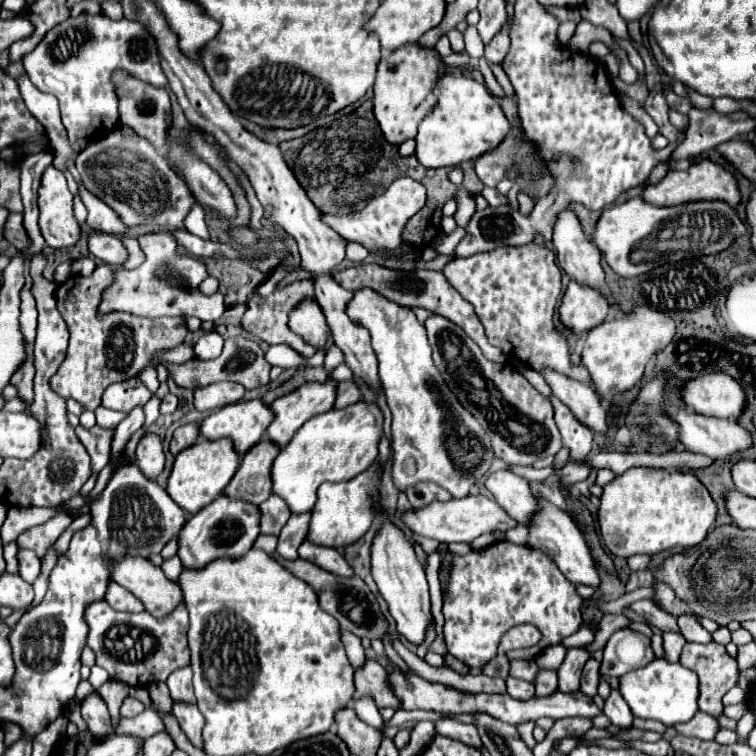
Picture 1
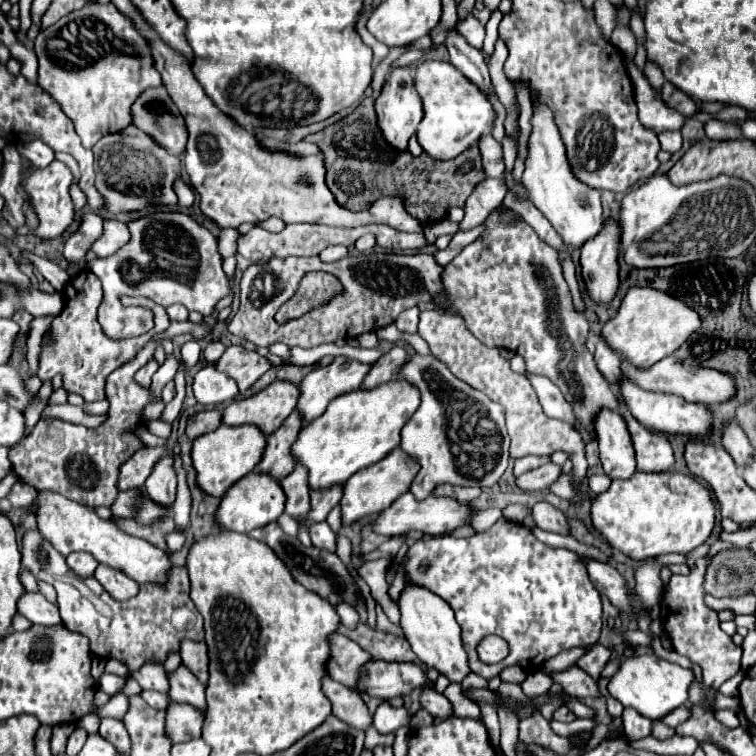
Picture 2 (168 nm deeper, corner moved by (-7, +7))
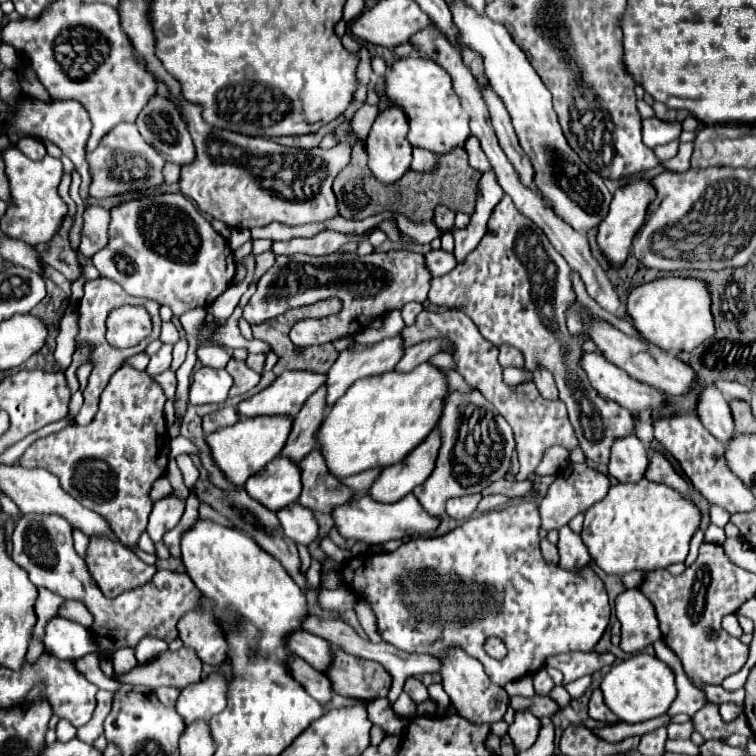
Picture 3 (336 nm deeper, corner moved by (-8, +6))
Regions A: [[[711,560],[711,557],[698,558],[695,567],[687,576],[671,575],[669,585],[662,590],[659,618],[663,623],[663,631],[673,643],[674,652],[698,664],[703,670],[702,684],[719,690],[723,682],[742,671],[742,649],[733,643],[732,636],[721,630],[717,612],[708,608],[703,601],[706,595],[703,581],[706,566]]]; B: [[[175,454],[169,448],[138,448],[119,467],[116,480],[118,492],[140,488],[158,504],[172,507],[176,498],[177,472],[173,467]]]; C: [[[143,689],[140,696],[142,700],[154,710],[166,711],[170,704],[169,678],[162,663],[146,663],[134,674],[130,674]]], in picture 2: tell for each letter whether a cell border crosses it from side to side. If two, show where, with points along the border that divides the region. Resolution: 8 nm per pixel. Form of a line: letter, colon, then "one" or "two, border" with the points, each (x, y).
A: one
B: two, border (170, 451), (166, 452), (151, 467), (143, 484), (143, 489)
C: two, border (143, 690), (149, 688), (167, 695)

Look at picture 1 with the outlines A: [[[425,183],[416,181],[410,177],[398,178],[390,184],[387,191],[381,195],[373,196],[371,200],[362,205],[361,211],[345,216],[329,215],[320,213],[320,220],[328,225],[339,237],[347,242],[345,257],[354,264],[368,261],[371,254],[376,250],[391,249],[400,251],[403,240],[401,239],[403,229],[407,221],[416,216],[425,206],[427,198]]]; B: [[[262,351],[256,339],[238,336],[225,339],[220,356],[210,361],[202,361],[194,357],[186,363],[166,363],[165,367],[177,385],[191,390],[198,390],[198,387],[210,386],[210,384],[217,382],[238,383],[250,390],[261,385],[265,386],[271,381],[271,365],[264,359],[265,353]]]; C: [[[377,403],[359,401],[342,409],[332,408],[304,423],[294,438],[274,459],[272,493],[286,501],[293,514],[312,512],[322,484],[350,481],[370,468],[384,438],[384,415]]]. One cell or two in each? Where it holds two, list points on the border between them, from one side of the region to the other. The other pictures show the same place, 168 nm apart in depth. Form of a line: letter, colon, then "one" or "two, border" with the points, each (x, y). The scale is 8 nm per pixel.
A: two, border (347, 242), (359, 242), (371, 253)
B: one
C: one

